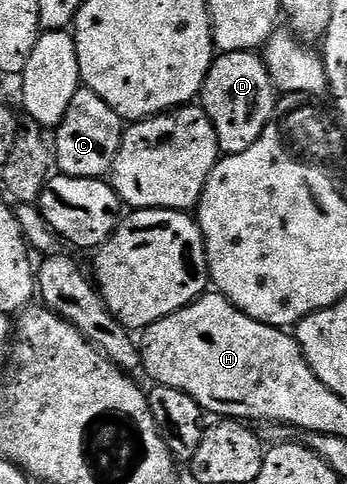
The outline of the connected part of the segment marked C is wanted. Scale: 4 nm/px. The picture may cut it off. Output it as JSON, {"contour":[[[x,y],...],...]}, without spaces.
{"contour":[[[77,90],[74,100],[70,100],[66,108],[63,120],[54,130],[54,162],[59,173],[75,178],[104,178],[116,161],[125,129],[125,123],[114,112],[114,108],[106,104],[106,100],[102,100],[93,90]]]}

